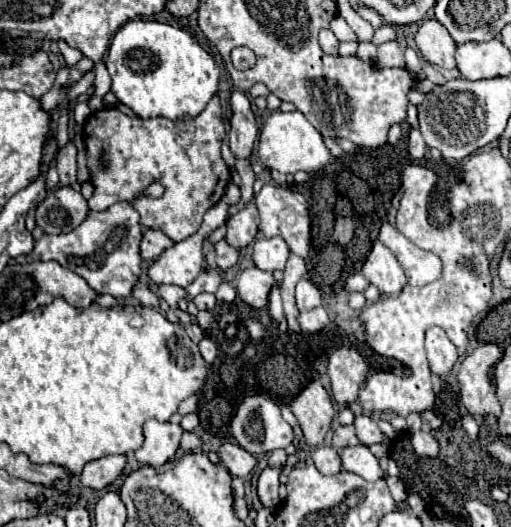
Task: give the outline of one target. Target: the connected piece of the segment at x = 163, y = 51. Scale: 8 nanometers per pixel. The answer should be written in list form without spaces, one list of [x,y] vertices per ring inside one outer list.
[[[133,19],[115,33],[105,65],[113,79],[111,91],[141,119],[197,117],[217,93],[221,77],[215,59],[187,31],[143,19]]]

